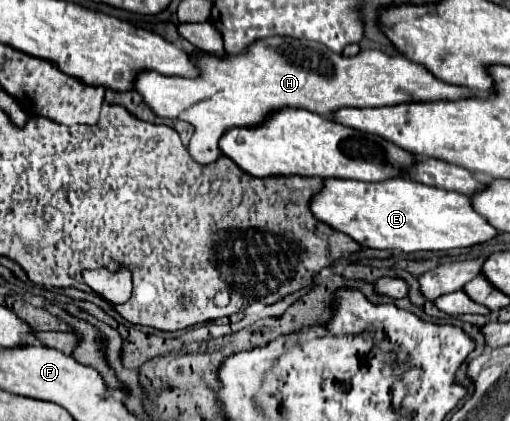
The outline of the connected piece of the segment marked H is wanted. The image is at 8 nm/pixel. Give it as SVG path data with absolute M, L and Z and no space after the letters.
M271 36L249 46L247 54L225 56L223 60L199 54L195 62L201 78L161 76L157 72L141 72L135 90L145 98L155 114L187 120L194 126L189 143L191 156L209 164L221 158L219 140L229 126L257 126L265 114L283 108L305 108L323 116L335 114L339 108L377 108L409 102L437 102L473 98L477 92L447 84L435 78L425 66L405 56L387 56L379 50L363 50L353 58L345 58L311 40L289 36Z

